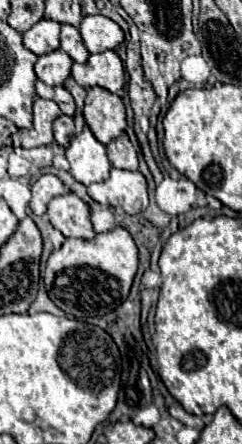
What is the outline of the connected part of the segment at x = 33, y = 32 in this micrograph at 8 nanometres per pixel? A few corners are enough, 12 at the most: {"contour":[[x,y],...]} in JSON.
{"contour":[[40,19],[24,33],[36,55],[60,47],[60,23]]}

